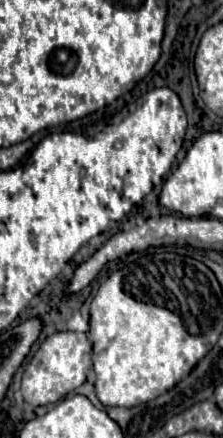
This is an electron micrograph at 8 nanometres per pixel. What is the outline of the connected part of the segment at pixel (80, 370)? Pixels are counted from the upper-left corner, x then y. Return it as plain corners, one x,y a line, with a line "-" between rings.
90,317
74,318
70,331
53,333
41,343
41,347
37,349
33,359
27,363
23,379
21,379
21,393
27,403
31,403
35,407
55,403
61,397
65,397
69,391
73,391
85,383
87,373
91,371
91,341
86,333
89,330
89,320

